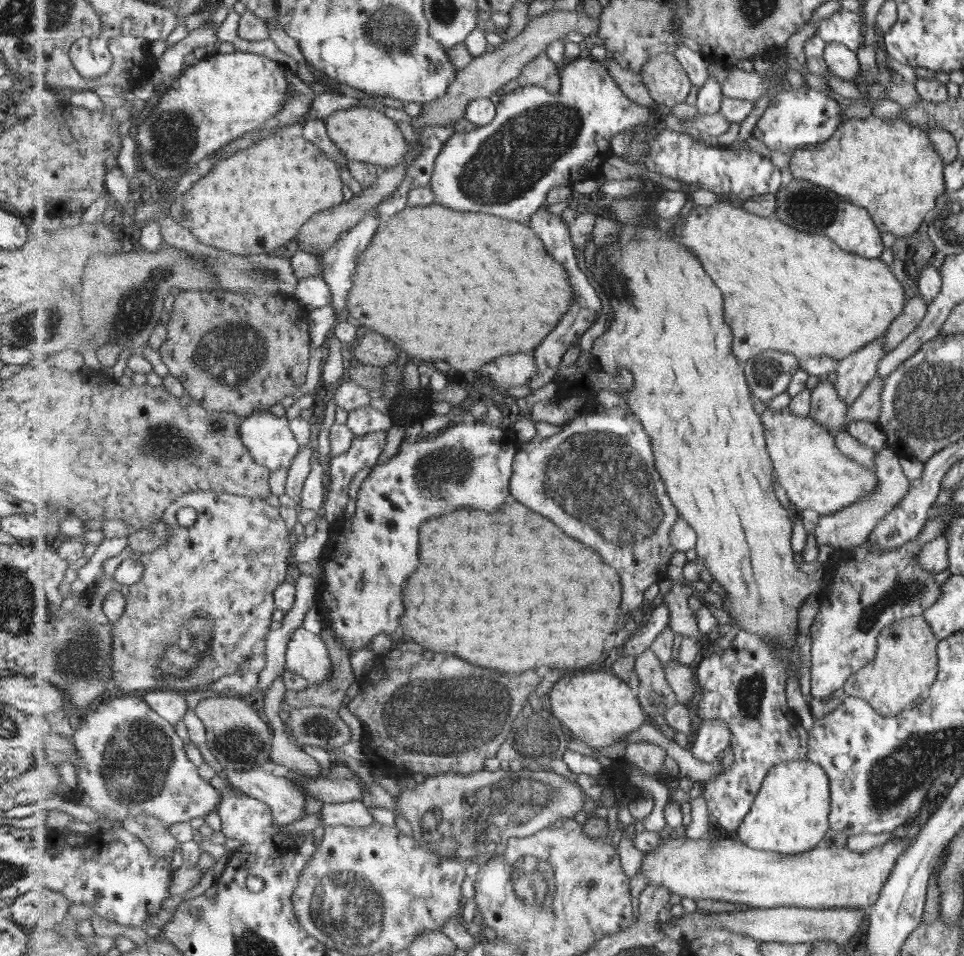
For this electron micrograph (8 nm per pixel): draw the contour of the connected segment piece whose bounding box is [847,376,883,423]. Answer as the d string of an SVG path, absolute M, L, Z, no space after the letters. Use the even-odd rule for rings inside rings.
M879 376L871 380L857 401L849 406L848 422L871 421L877 423L881 404L881 385L883 385L883 380Z

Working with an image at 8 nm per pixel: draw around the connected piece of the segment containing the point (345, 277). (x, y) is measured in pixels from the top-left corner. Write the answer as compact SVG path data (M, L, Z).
M375 211L369 213L358 226L351 228L349 232L343 232L343 234L339 236L337 243L333 244L328 251L324 252L324 270L322 271L322 276L330 287L333 306L335 306L333 309L336 313L339 312L339 314L341 314L341 312L348 310L347 296L352 294L353 276L355 276L355 272L357 272L357 258L367 250L383 221Z

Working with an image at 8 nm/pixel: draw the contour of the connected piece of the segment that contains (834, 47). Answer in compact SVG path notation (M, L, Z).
M843 43L826 44L823 57L829 71L841 79L853 81L860 75L858 52Z

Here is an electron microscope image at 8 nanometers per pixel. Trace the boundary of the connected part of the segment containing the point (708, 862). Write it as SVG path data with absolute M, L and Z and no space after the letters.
M913 834L898 836L898 840L889 839L861 852L851 851L847 846L843 848L829 847L821 844L811 851L799 854L783 854L779 852L757 850L749 847L733 835L721 839L707 839L706 837L692 840L687 838L667 839L663 836L661 845L646 853L642 859L640 870L648 879L648 884L663 886L671 894L692 900L719 900L719 902L733 902L750 906L751 909L773 909L780 907L796 907L807 909L837 909L861 908L871 909L879 900L879 891L895 866L901 851L907 847Z

